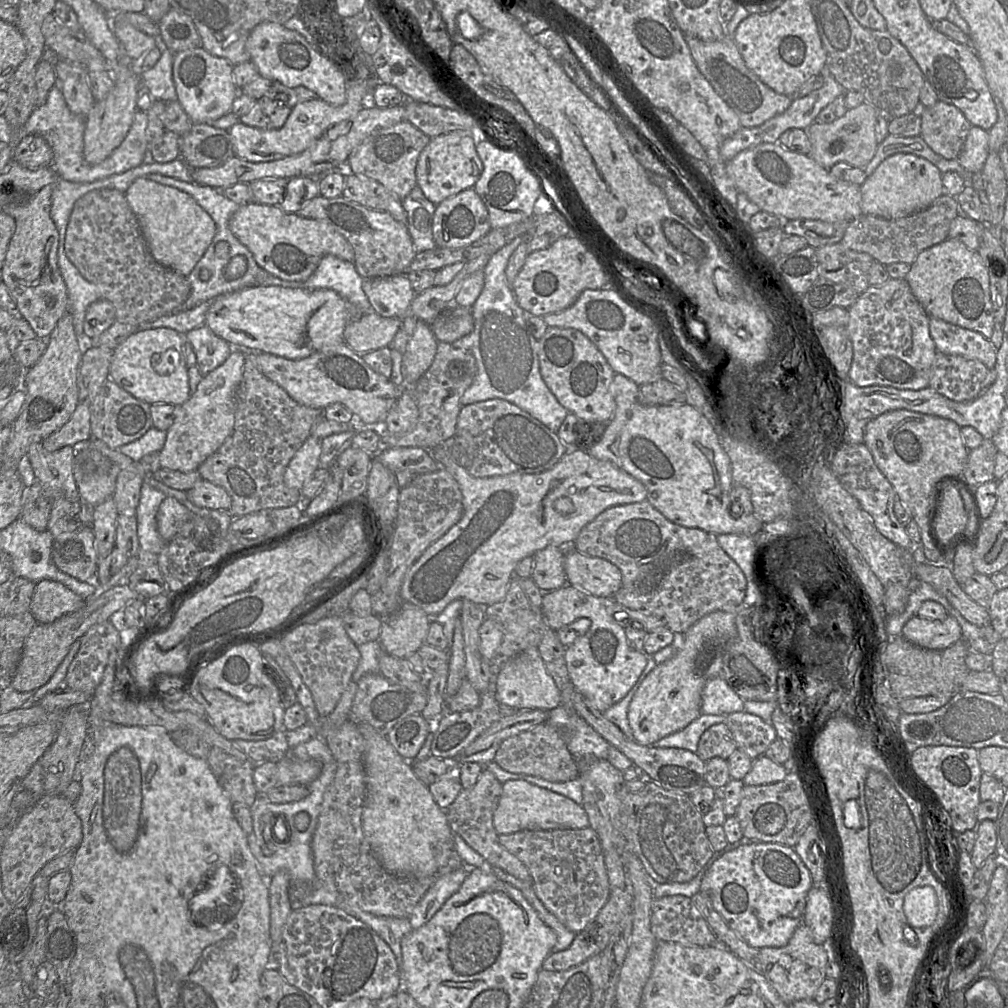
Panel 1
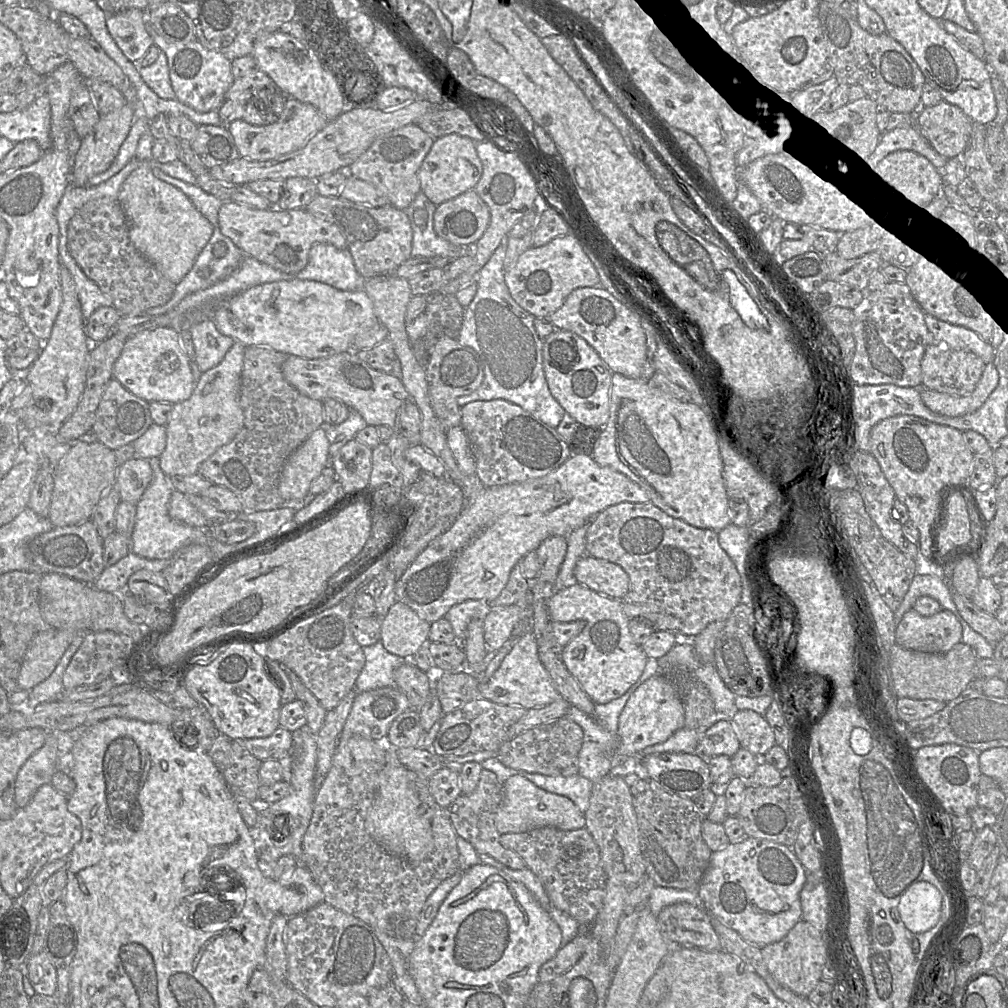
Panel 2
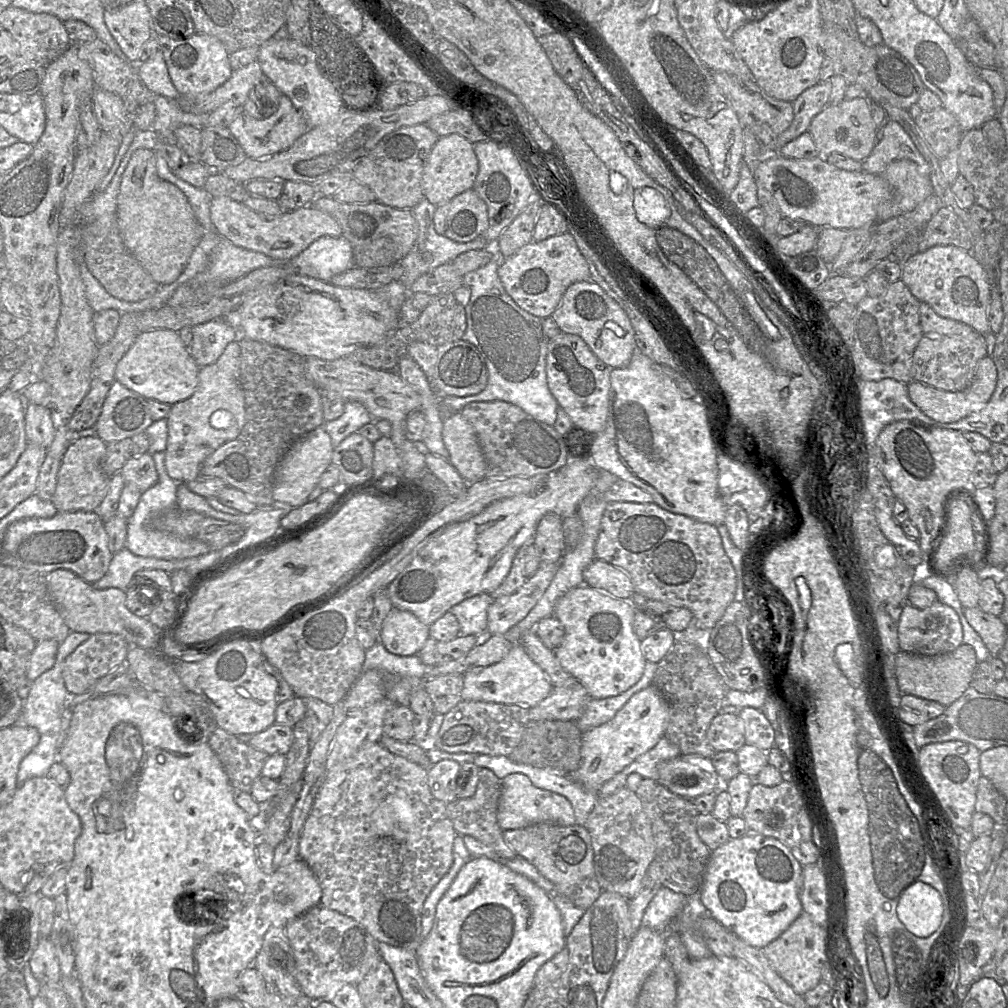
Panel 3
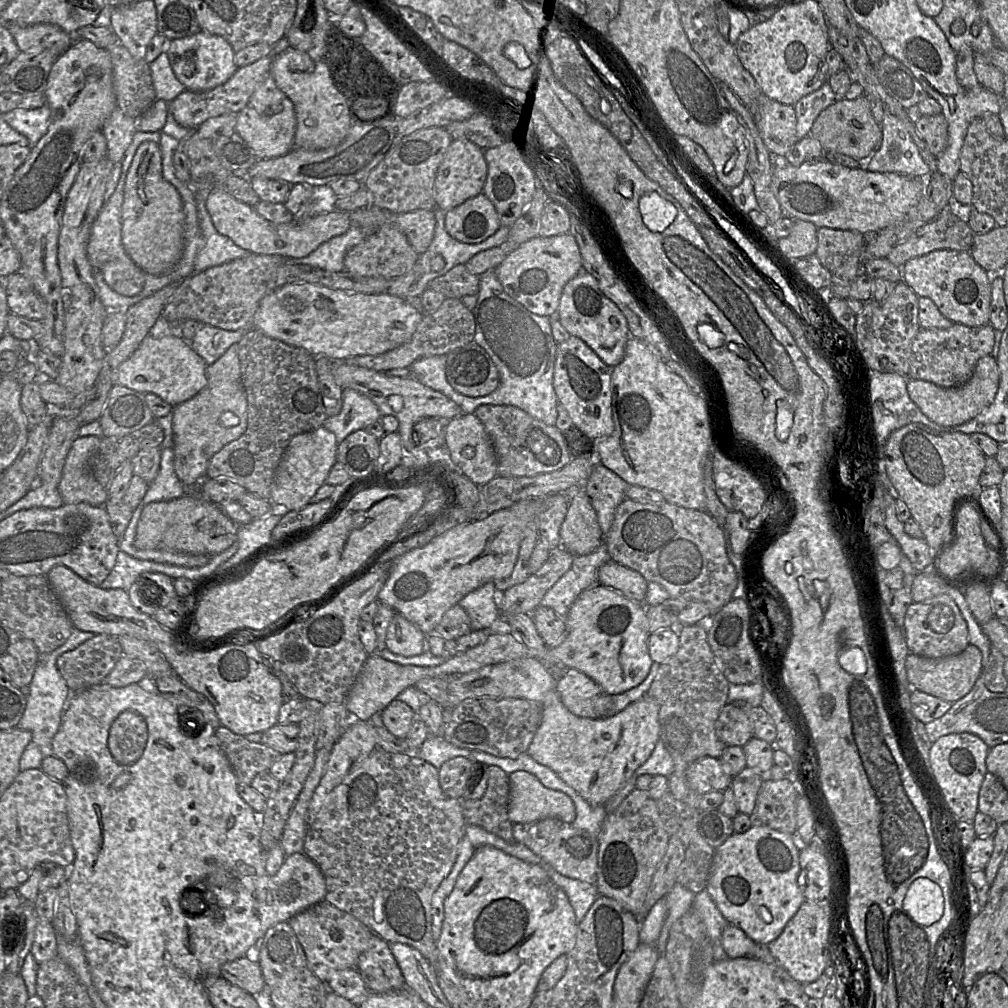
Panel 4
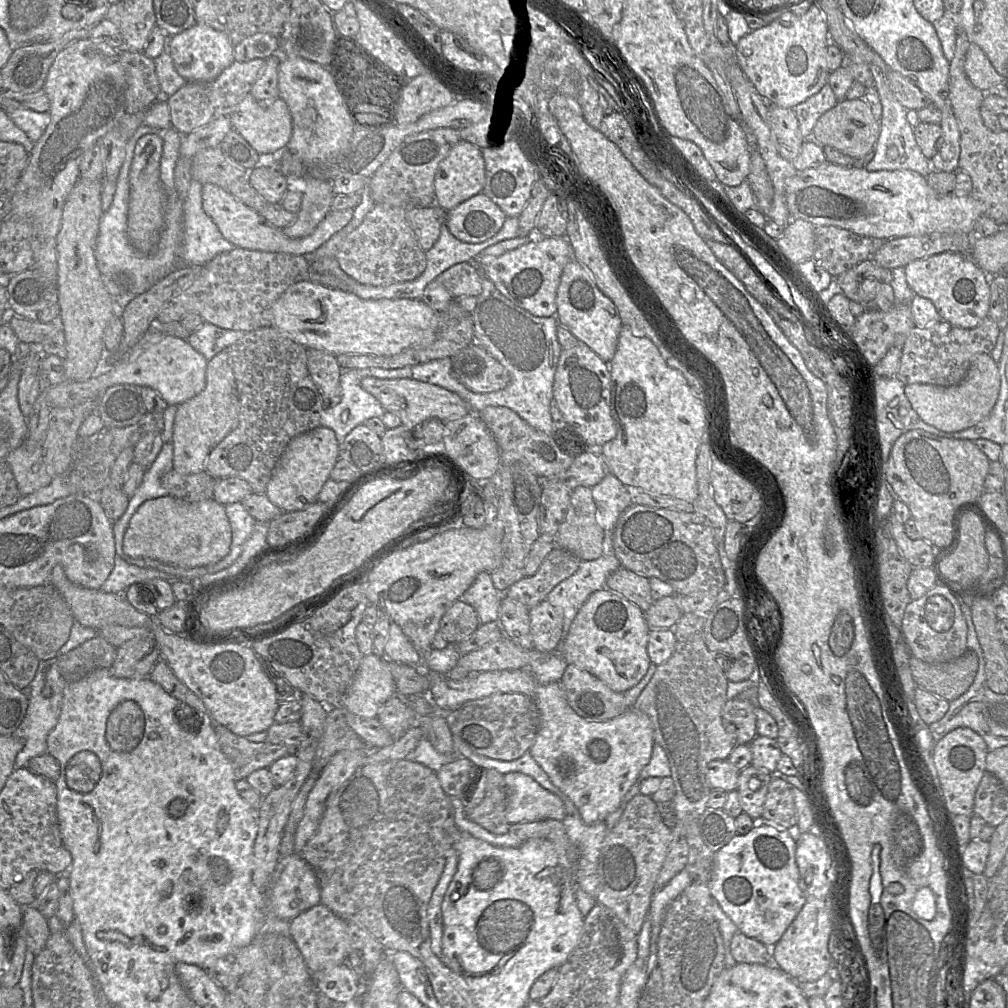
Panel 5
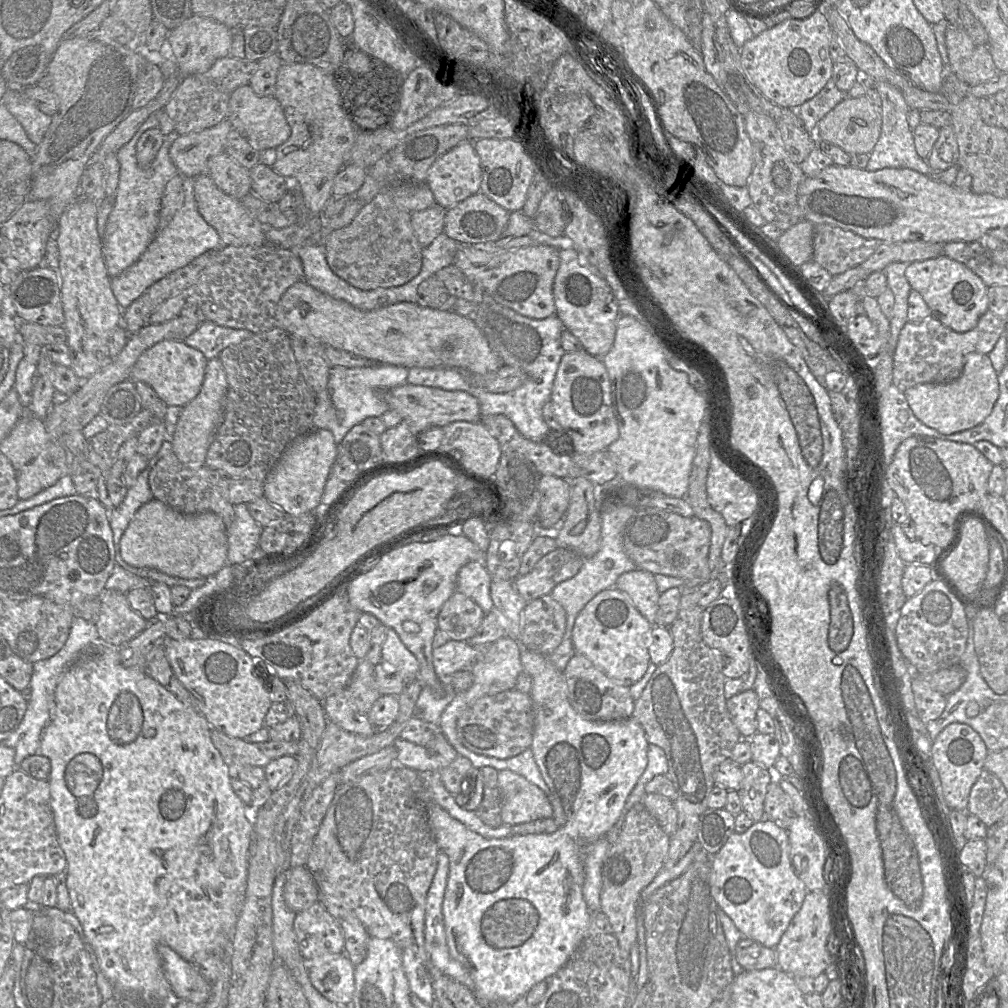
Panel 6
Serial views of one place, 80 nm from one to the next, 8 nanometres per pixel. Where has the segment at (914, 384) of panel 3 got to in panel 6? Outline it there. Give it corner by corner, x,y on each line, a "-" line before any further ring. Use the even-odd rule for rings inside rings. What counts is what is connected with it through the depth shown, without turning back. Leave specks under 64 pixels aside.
971,352
965,356
961,376
950,383
922,383
904,391
905,398
916,416
924,425
950,435
972,429
990,415
999,397
998,373
988,355

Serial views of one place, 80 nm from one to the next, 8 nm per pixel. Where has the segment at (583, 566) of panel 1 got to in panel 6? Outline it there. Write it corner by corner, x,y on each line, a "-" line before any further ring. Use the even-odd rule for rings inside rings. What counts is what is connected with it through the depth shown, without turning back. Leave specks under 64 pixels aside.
645,570
623,573
617,579
615,588
626,594
634,607
654,626
661,595
654,574

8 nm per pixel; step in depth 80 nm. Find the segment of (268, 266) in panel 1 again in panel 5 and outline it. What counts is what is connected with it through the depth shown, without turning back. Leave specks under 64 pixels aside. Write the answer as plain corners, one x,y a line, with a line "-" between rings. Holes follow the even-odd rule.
206,183
202,185
201,193
203,210
216,224
223,237
235,247
248,250
293,255
311,254
328,241
331,236
343,229
350,222
354,213
352,208
331,211
310,235
293,239
286,236
282,229
270,225
259,213
245,205
224,188

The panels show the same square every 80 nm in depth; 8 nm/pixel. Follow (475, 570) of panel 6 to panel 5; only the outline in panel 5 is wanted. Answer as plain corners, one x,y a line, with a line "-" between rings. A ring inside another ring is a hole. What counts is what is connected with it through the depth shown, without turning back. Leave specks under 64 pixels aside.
481,572
460,599
474,608
480,625
498,621
502,593
492,581
491,574

